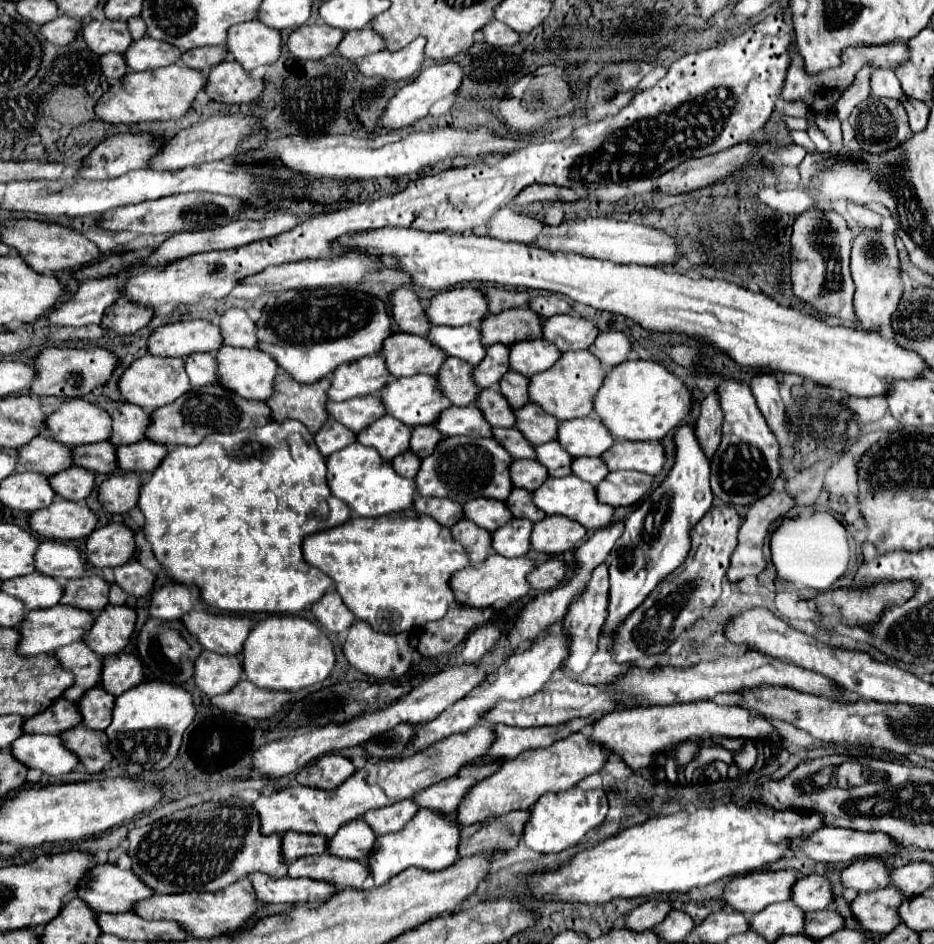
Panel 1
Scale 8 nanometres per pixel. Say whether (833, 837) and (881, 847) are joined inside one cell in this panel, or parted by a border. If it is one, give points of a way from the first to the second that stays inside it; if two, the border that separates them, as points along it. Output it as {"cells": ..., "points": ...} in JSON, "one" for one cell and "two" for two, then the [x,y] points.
{"cells":"one","points":[[867,846]]}

